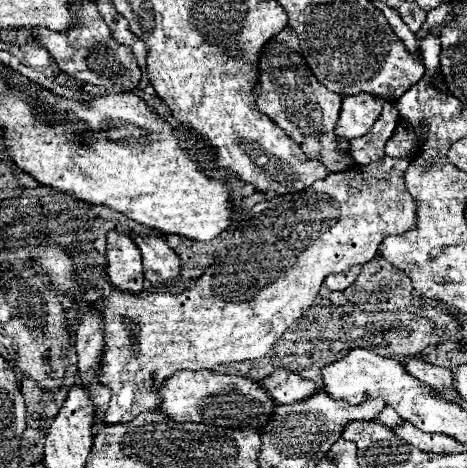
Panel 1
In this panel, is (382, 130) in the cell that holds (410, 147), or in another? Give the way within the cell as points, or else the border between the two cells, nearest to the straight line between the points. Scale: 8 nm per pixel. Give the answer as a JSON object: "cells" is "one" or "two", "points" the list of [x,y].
{"cells":"two","points":[[385,155],[385,145],[387,144],[388,140],[390,140],[390,138],[392,137],[393,131],[396,130],[399,122],[399,117]]}

